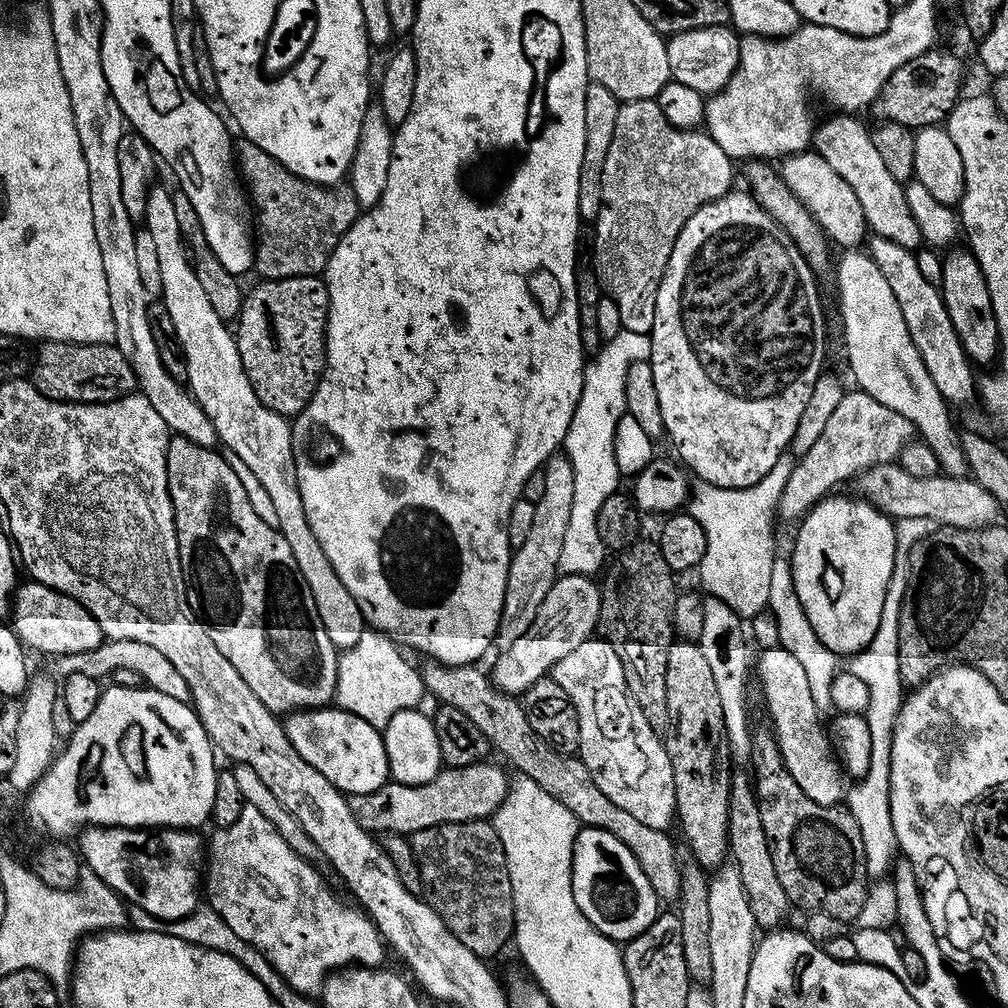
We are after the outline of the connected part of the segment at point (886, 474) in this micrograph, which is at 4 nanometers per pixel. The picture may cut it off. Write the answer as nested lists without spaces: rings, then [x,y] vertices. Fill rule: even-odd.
[[[893,462],[866,469],[858,477],[859,484],[859,495],[896,522],[902,519],[926,518],[936,529],[955,529],[959,532],[997,529],[1006,522],[994,497],[967,479],[914,478],[899,463]]]

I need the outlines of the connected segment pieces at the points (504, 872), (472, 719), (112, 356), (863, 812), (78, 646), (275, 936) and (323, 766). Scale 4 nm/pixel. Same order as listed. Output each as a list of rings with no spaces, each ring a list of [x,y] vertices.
[[[443,824],[430,830],[416,832],[410,837],[412,852],[420,863],[420,876],[424,879],[427,904],[437,912],[454,938],[481,958],[496,956],[504,947],[509,947],[516,930],[516,902],[512,894],[509,869],[499,855],[488,849],[480,837],[476,824]]]
[[[435,662],[425,663],[425,668],[422,668],[423,686],[426,689],[429,697],[433,696],[436,700],[441,700],[439,703],[446,708],[452,708],[459,712],[473,728],[484,736],[489,745],[493,749],[496,748],[520,771],[519,775],[526,780],[538,782],[538,786],[542,786],[542,790],[546,790],[546,794],[550,794],[558,802],[562,802],[562,806],[566,806],[566,810],[570,810],[570,814],[574,814],[581,825],[597,828],[598,830],[606,830],[606,834],[614,834],[614,838],[618,838],[618,842],[625,844],[627,848],[636,848],[636,832],[648,832],[650,826],[646,826],[642,821],[633,818],[626,810],[620,810],[618,806],[610,802],[598,786],[593,784],[591,776],[583,767],[579,759],[572,758],[567,760],[564,756],[559,756],[556,752],[551,752],[551,747],[546,746],[545,741],[532,733],[530,726],[526,722],[524,707],[519,699],[511,700],[511,695],[505,694],[501,689],[497,688],[491,679],[488,680],[479,672],[479,667],[469,666],[467,668],[445,668],[444,665]]]
[[[51,342],[41,343],[39,348],[30,383],[46,398],[60,400],[64,404],[108,404],[111,400],[119,400],[125,391],[126,360],[119,348],[106,344]]]
[[[889,595],[884,601],[883,611],[881,613],[881,624],[876,629],[874,637],[870,645],[867,645],[864,649],[861,649],[858,654],[860,659],[860,668],[858,667],[858,675],[862,678],[862,682],[865,683],[866,688],[870,690],[870,700],[868,702],[868,708],[864,713],[864,722],[869,728],[870,742],[871,742],[871,755],[866,761],[866,767],[868,772],[864,780],[854,785],[849,794],[847,791],[846,800],[848,796],[848,810],[851,816],[854,818],[855,824],[860,830],[860,842],[862,844],[862,856],[864,858],[864,868],[867,872],[865,875],[869,878],[878,878],[887,874],[894,854],[896,855],[897,842],[896,836],[893,834],[893,822],[892,815],[889,808],[889,790],[890,786],[890,770],[892,769],[892,738],[893,731],[896,728],[897,718],[900,716],[900,711],[903,708],[904,683],[900,677],[900,659],[899,657],[892,656],[892,658],[886,658],[888,651],[895,651],[899,643],[899,630],[900,630],[900,610],[903,605],[898,598],[891,598]]]
[[[35,582],[27,583],[21,583],[16,588],[14,599],[10,604],[10,624],[25,649],[33,648],[44,656],[59,658],[85,654],[86,651],[98,650],[104,645],[106,641],[104,631],[96,625],[91,616],[85,614],[79,607],[73,606],[59,592],[52,592]]]
[[[245,807],[243,811],[229,828],[214,833],[212,845],[209,848],[207,845],[206,871],[202,876],[203,891],[208,891],[207,907],[216,912],[243,944],[264,956],[280,979],[299,994],[319,993],[330,974],[353,966],[379,969],[386,945],[368,916],[355,907],[347,908],[308,865],[311,863],[281,838],[276,827],[257,808]]]
[[[309,710],[291,713],[285,720],[284,732],[294,748],[293,753],[303,759],[306,764],[314,767],[323,778],[331,782],[340,793],[351,798],[365,796],[382,790],[389,783],[388,755],[384,749],[384,740],[377,725],[367,724],[362,718],[351,716],[343,710]]]

